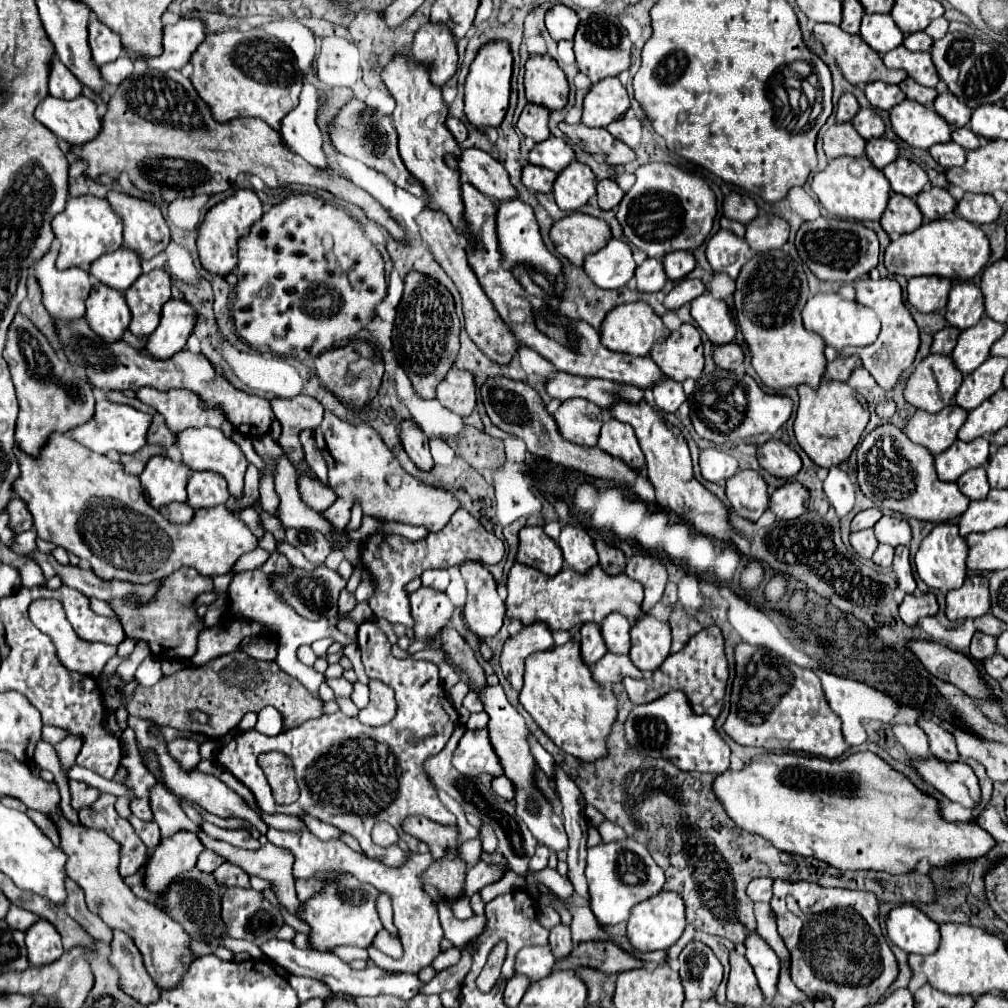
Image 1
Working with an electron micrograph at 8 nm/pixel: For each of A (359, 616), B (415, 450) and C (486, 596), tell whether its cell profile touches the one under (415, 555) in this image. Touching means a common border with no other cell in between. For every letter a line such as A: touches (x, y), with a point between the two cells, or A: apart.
A: touches (371, 609)
B: apart
C: touches (474, 561)

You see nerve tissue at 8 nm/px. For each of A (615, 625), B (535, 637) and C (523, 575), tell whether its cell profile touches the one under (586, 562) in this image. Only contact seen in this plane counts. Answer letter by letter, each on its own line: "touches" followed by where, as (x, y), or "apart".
A: apart
B: apart
C: touches (579, 572)

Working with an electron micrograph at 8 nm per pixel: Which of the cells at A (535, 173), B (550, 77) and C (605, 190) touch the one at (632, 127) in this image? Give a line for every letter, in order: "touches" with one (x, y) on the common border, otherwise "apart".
A: apart
B: apart
C: apart

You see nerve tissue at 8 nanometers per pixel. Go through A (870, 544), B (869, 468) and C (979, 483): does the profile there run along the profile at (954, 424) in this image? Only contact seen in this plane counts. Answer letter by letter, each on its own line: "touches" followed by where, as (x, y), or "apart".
A: apart
B: touches (918, 443)
C: apart

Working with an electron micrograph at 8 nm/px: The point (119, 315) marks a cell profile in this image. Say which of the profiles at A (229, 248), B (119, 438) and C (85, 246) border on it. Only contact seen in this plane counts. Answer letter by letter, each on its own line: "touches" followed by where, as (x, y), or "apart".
A: apart
B: apart
C: apart

